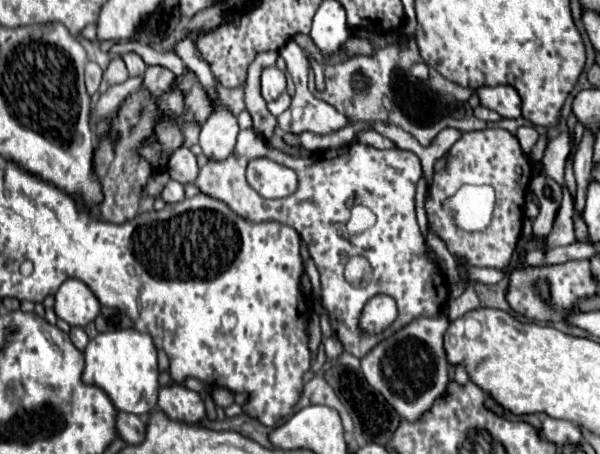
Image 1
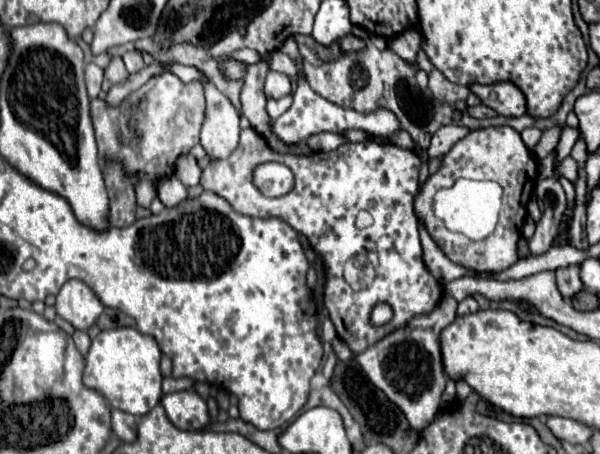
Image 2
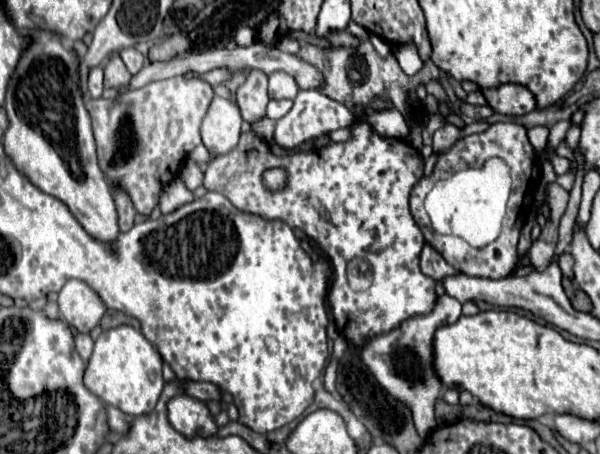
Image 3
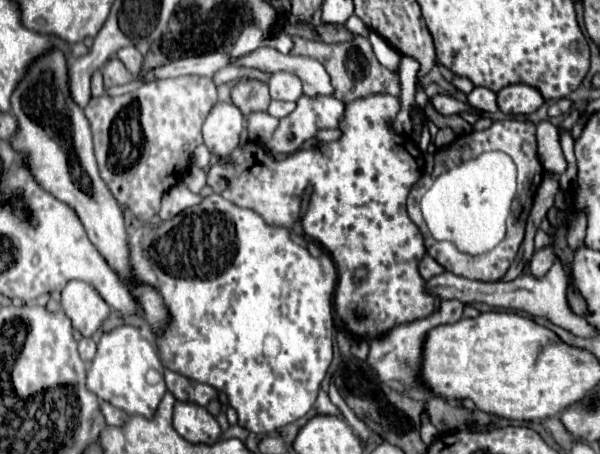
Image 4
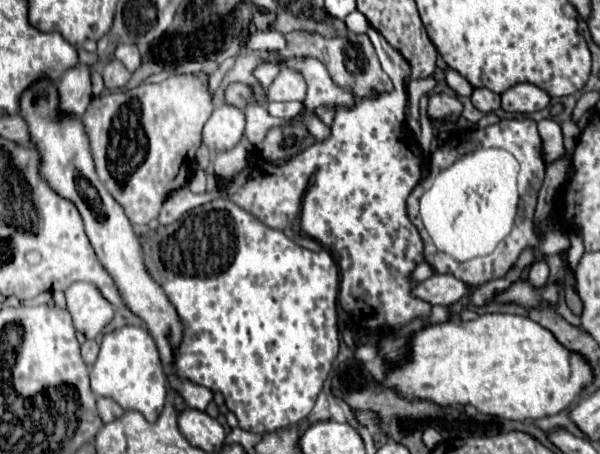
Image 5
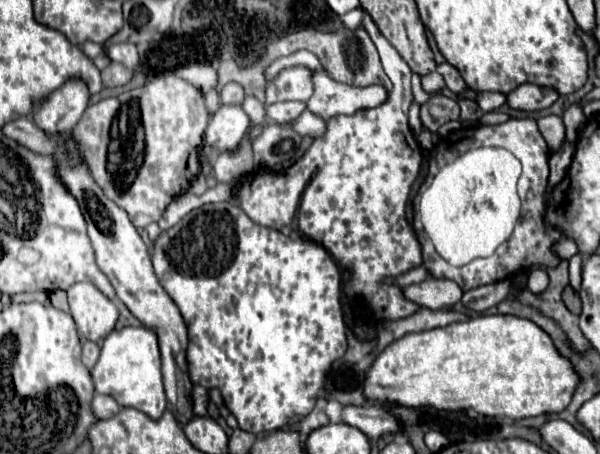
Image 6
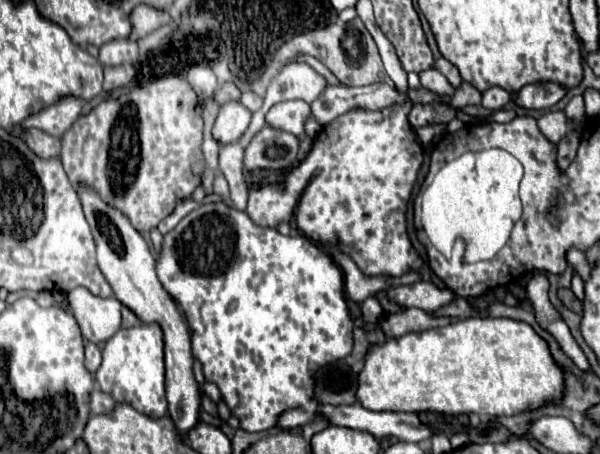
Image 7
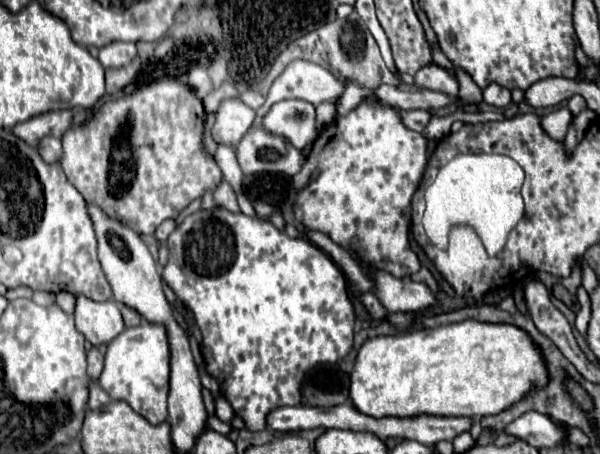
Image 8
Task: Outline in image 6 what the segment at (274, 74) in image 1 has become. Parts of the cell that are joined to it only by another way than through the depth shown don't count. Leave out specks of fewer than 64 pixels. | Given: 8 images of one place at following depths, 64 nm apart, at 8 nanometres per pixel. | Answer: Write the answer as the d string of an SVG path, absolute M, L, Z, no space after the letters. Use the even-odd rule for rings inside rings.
M304 66L284 68L266 88L266 106L282 100L302 100L308 102L314 94L312 72Z

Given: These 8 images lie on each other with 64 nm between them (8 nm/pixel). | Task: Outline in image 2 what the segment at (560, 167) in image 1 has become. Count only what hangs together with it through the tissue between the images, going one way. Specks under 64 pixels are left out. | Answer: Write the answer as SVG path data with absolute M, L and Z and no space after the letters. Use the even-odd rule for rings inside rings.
M566 126L562 130L562 136L560 136L560 142L558 142L558 148L556 148L556 152L558 152L558 158L556 160L562 160L562 158L566 158L570 154L570 150L574 148L574 144L578 142L578 136L580 136L578 128Z

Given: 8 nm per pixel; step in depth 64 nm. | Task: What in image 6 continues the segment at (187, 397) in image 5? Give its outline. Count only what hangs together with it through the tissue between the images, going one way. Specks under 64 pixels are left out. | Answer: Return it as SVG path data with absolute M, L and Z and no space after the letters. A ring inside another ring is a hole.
M196 386L196 388L192 390L192 398L194 398L194 414L196 414L196 416L207 416L209 396L206 388L204 388L204 386Z

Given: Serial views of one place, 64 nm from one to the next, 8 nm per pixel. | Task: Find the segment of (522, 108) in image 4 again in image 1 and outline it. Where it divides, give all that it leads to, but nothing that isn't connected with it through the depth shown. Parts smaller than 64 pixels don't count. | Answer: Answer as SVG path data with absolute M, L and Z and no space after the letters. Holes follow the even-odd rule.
M494 86L494 88L478 88L476 90L480 104L496 110L502 118L520 118L522 116L522 100L514 86Z

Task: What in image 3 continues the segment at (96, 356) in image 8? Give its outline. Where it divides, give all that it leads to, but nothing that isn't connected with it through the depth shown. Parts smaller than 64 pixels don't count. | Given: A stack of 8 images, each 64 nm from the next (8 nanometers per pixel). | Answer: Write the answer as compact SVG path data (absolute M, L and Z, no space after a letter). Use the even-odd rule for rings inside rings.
M78 334L78 336L76 336L76 350L78 350L78 354L80 354L80 358L82 358L84 362L90 360L92 348L94 348L94 342L92 342L90 336L84 336L84 334Z

